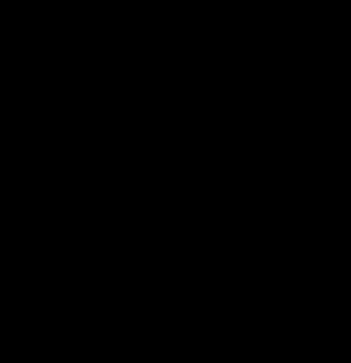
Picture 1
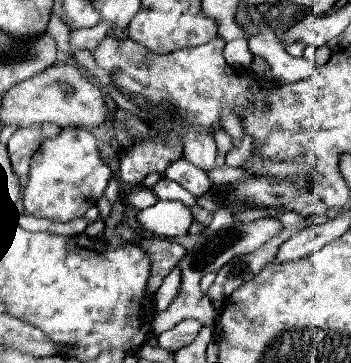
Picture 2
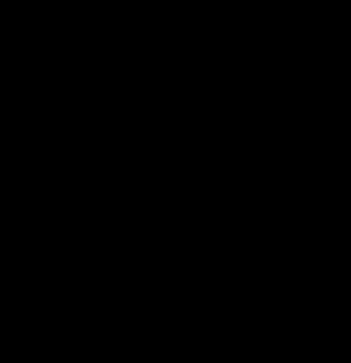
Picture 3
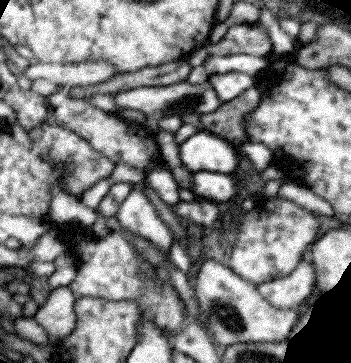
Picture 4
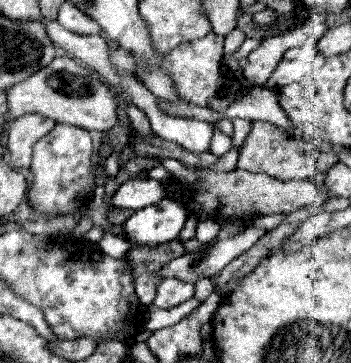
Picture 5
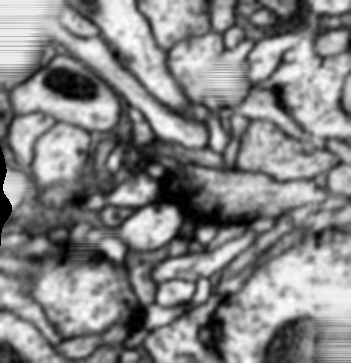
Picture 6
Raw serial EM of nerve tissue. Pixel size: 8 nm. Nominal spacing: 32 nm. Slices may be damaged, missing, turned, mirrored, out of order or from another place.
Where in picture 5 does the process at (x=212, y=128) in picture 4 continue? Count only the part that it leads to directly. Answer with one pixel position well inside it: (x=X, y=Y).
(x=146, y=261)

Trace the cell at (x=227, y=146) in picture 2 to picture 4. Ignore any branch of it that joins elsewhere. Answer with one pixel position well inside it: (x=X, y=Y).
(x=108, y=207)

